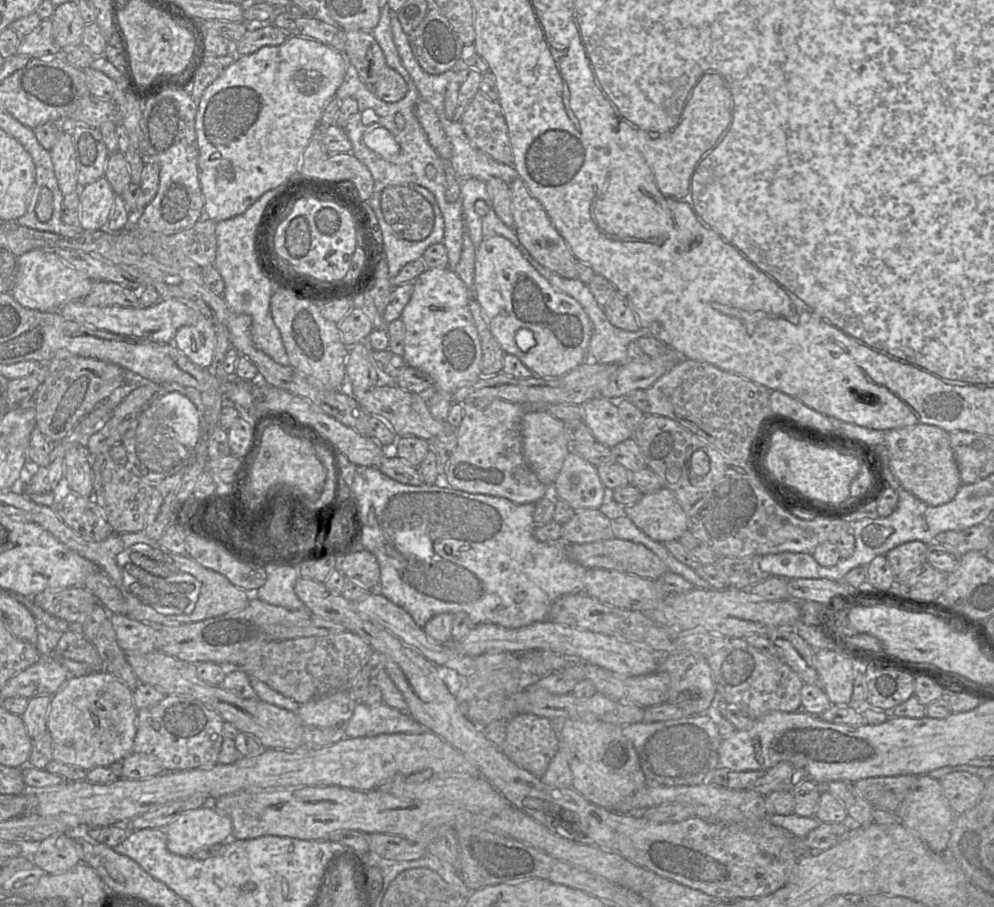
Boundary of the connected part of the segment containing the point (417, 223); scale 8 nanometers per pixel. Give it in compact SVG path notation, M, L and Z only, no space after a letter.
M407 185L389 186L381 193L380 205L385 222L400 238L421 241L433 230L433 206L415 188Z

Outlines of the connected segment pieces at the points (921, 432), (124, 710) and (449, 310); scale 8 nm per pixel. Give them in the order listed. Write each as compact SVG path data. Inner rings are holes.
M918 424L885 432L890 469L905 490L929 506L950 502L962 485L959 469L949 442L949 433L943 429Z
M108 671L71 676L51 696L47 731L52 738L52 759L85 771L124 759L133 753L137 712L132 689Z
M427 268L413 282L411 298L400 316L404 324L402 357L409 367L427 373L438 392L427 403L431 415L444 421L453 404L452 393L457 388L474 383L481 378L482 349L476 326L469 309L470 291L458 275L449 268Z

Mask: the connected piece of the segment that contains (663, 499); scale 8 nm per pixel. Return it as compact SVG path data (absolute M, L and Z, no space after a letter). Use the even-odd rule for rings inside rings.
M668 488L645 494L635 504L624 507L626 516L651 539L658 542L677 540L687 530L687 517L676 495Z

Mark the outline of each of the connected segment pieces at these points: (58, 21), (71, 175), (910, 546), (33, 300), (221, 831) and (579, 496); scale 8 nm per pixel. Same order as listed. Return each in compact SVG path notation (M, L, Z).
M76 1L56 6L52 17L53 38L60 47L80 45L86 23L83 20Z
M60 132L50 150L55 177L63 195L79 193L75 150L69 132Z
M911 541L890 550L886 559L894 577L905 577L925 562L927 562L927 547L921 541Z
M31 250L17 257L17 271L10 291L23 307L40 312L55 311L73 300L87 296L93 280L65 263L52 250Z
M209 803L181 814L164 831L168 850L176 855L190 857L203 848L229 841L232 821Z
M571 452L565 457L550 494L568 503L574 510L599 509L606 496L598 469L581 456Z

